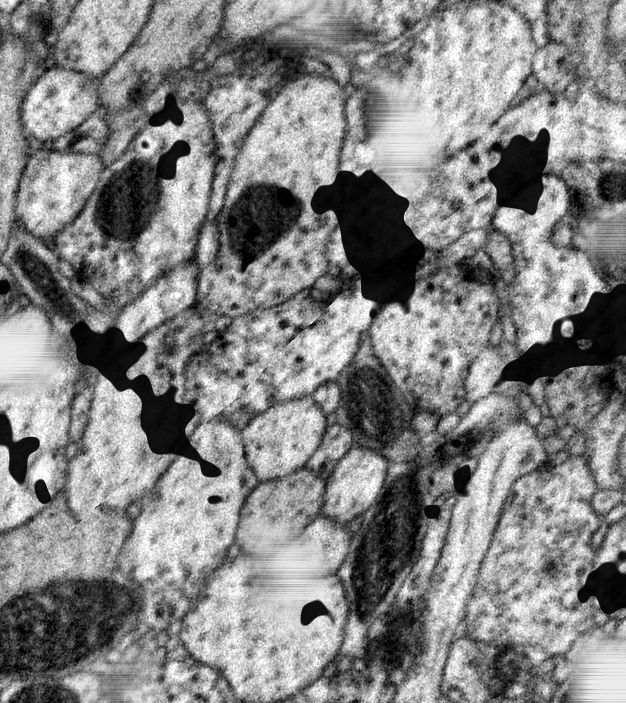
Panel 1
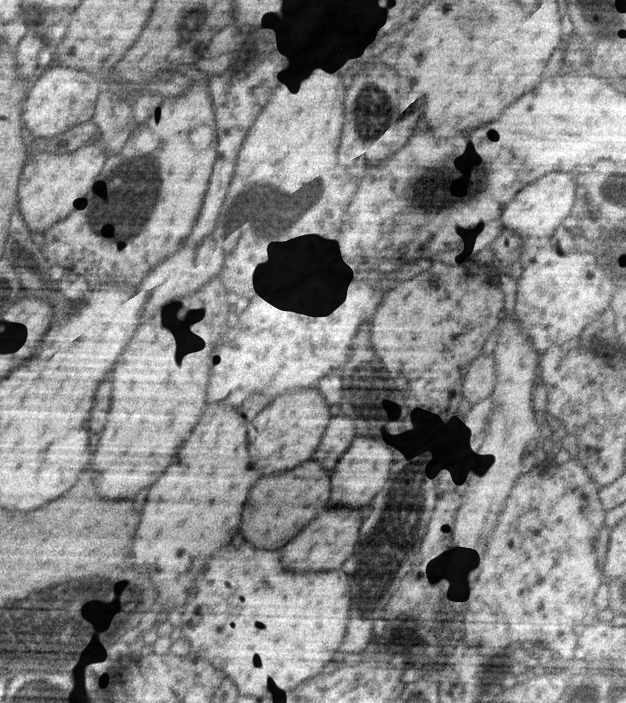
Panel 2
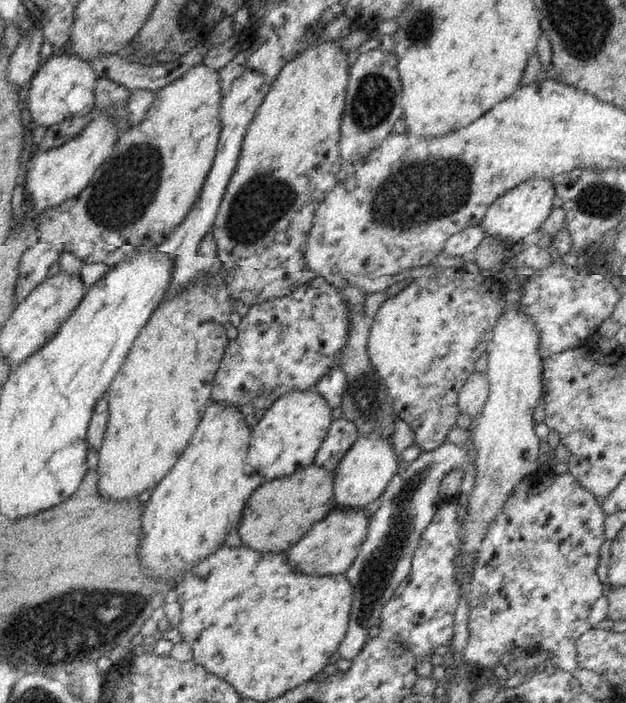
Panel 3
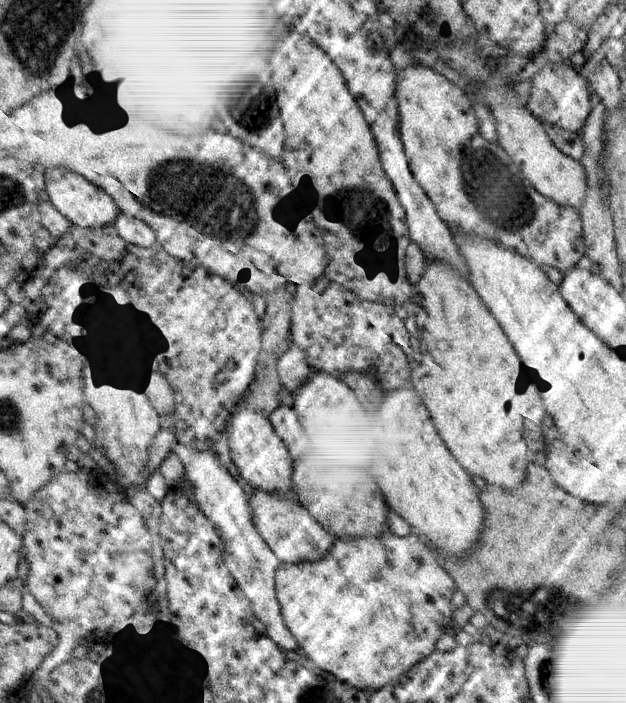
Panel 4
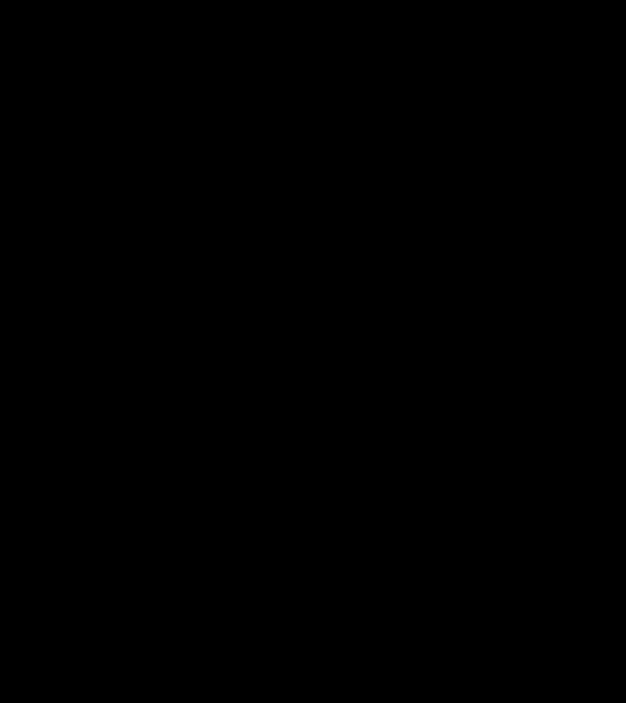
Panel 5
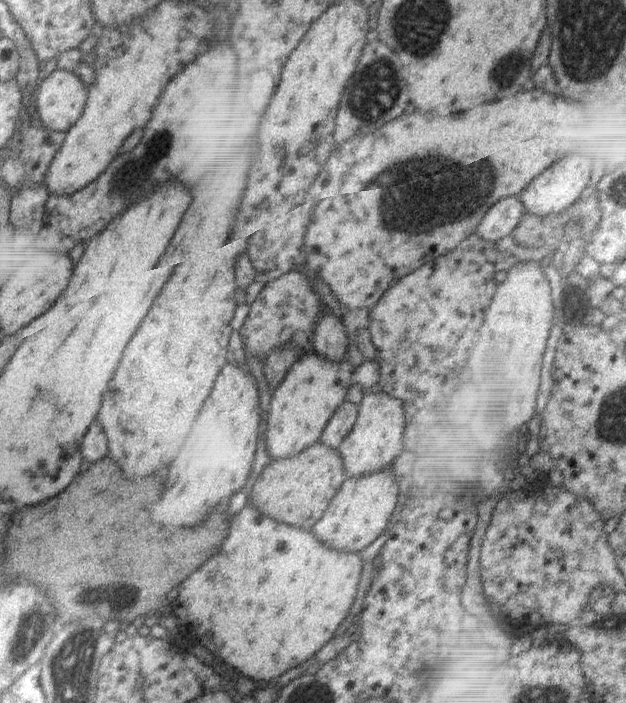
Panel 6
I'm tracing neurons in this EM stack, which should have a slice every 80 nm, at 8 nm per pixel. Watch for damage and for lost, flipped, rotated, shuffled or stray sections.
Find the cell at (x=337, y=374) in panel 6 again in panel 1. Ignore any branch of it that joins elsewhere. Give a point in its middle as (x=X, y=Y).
(x=280, y=441)

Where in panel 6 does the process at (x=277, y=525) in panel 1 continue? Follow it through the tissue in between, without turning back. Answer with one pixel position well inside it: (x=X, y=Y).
(x=294, y=492)

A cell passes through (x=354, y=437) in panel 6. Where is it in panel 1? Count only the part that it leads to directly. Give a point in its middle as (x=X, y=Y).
(x=354, y=486)

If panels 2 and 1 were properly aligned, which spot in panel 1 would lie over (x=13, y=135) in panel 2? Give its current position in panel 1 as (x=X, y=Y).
(x=16, y=134)

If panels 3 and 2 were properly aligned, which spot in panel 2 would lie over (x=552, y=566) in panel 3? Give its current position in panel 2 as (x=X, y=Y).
(x=552, y=556)

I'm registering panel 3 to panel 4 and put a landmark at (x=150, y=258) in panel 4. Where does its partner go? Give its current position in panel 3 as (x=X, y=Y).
(x=452, y=264)

